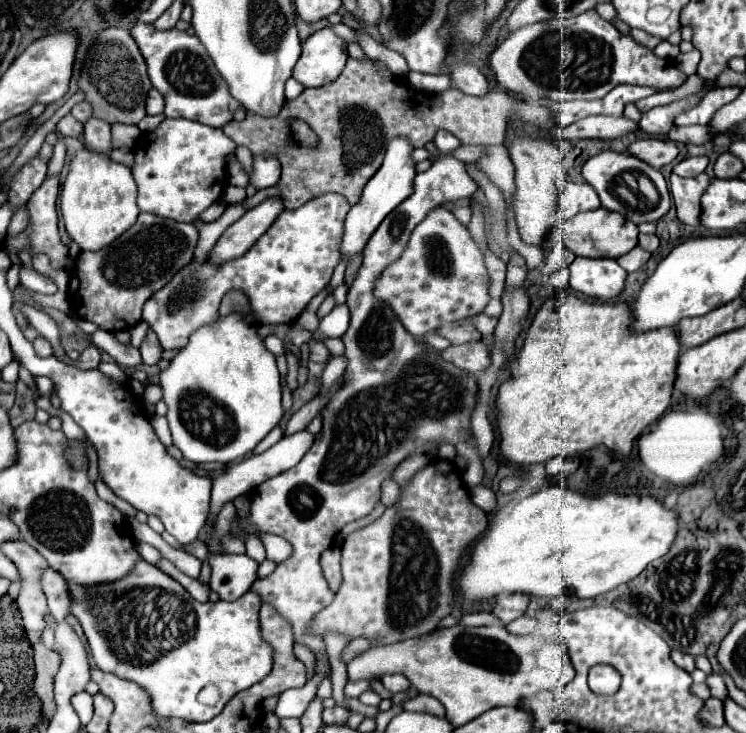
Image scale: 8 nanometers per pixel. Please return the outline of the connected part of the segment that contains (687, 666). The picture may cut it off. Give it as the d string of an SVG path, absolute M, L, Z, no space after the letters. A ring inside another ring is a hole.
M671 652L671 656L673 656L673 662L679 666L679 668L683 668L683 670L687 670L687 672L693 672L695 670L695 658L693 656L689 656L689 654L685 654L685 652Z

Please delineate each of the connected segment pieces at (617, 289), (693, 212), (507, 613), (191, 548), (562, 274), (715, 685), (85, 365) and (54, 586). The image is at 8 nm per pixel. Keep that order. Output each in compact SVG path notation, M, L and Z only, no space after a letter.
M577 256L571 266L571 290L597 298L597 300L613 300L625 288L627 272L611 258L581 258Z
M703 172L693 178L681 178L677 174L671 174L671 194L677 208L677 218L689 226L699 226L701 218L701 196L711 184L711 178Z
M521 594L501 596L493 608L493 614L503 622L503 626L507 626L509 622L525 614L527 604L529 604L529 596L521 596Z
M194 541L193 543L184 546L183 550L199 558L201 562L207 560L207 554L208 554L207 546L202 542Z
M567 268L557 270L557 272L549 278L549 284L551 284L555 290L567 290L567 288L569 288L569 270L567 270Z
M711 674L711 676L707 678L707 684L709 684L709 688L711 688L711 696L717 696L719 700L723 700L725 696L729 696L727 686L725 686L725 680L723 680L721 676Z
M89 344L83 352L81 352L81 358L79 358L79 368L81 370L91 370L91 368L97 368L97 364L101 362L101 350L95 346L95 344Z
M51 568L45 570L45 574L43 574L43 590L45 590L49 610L53 612L53 616L57 620L63 620L65 616L69 616L71 600L69 600L65 578L59 572L55 572Z

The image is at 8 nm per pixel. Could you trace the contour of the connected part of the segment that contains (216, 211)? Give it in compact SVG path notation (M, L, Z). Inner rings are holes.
M217 201L201 214L201 220L203 222L213 222L213 220L217 220L223 214L225 209L226 204L222 201Z

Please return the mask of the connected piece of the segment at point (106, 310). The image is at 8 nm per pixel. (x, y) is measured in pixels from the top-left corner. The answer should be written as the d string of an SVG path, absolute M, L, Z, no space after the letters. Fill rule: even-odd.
M139 214L137 222L121 234L113 244L99 252L81 252L75 264L75 274L69 280L69 292L67 300L71 304L71 310L77 318L89 320L99 324L103 330L117 332L127 330L129 326L135 326L141 320L143 304L151 298L151 294L159 292L183 266L187 266L193 260L193 250L199 240L199 230L195 224L181 224L175 220L167 220L155 214Z

